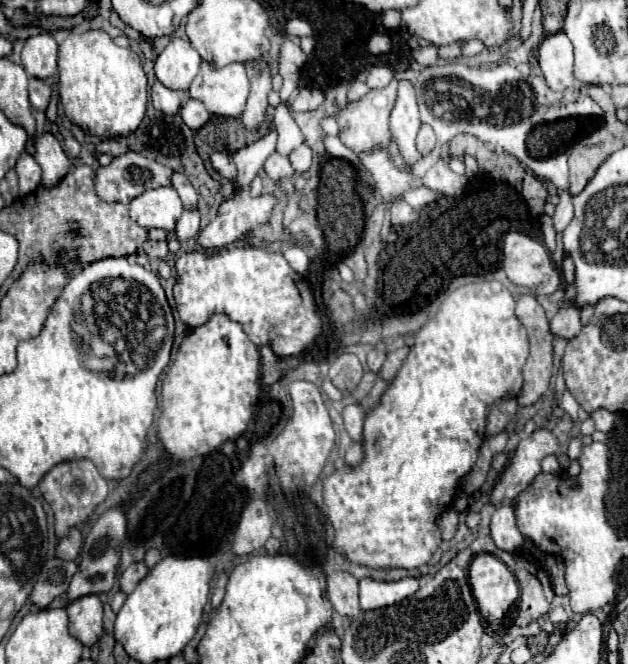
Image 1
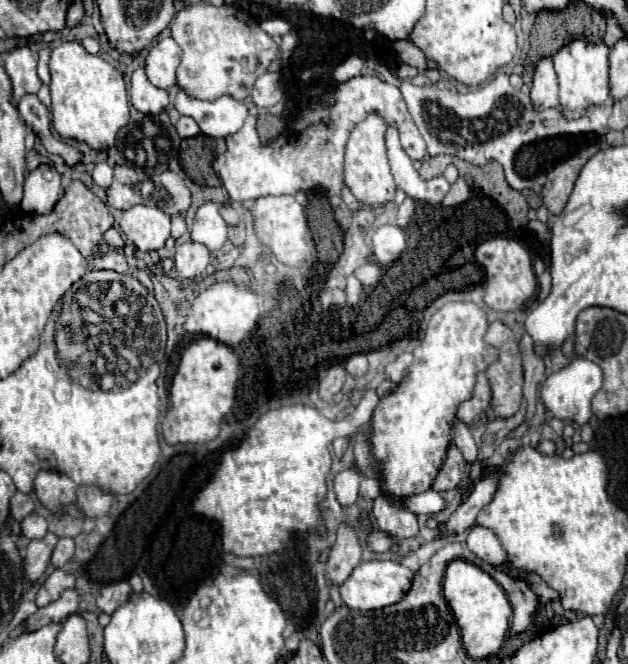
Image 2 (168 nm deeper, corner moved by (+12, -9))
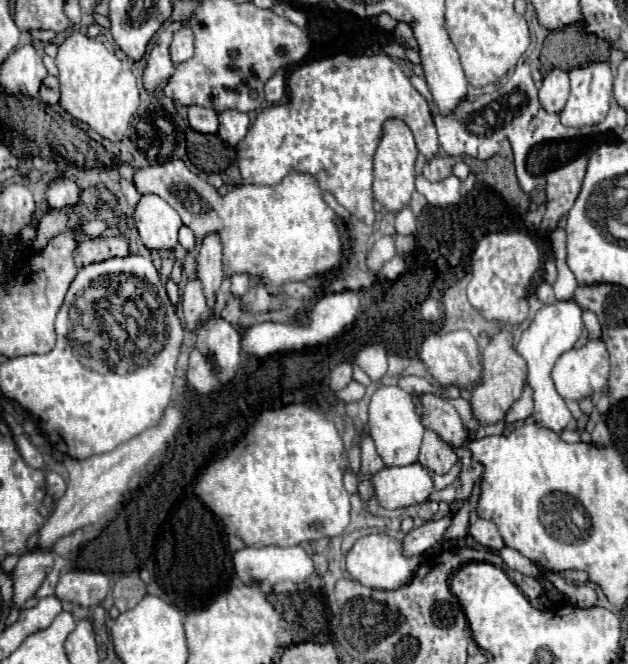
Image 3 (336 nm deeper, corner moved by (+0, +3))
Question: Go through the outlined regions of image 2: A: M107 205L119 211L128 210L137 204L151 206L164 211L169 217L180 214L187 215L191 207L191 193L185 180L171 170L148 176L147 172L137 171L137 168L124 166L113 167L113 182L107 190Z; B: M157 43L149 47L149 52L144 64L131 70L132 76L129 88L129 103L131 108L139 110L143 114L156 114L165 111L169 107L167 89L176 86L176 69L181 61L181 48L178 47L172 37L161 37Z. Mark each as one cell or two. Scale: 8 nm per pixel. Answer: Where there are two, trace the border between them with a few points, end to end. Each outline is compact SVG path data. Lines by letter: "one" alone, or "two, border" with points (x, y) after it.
A: one
B: two, border (144, 64), (147, 78), (156, 86), (166, 90)

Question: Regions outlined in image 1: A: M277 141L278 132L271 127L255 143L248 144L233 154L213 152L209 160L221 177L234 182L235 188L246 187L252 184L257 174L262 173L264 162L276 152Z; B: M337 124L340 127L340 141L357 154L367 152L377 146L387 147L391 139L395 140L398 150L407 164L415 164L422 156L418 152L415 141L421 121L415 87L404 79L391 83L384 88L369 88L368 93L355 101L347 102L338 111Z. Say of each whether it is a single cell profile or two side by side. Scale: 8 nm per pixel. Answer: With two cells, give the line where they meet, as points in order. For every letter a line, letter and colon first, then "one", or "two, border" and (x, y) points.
A: two, border (233, 154), (232, 162), (236, 170), (234, 182)
B: two, border (397, 81), (396, 97), (388, 118), (388, 130), (392, 138)

